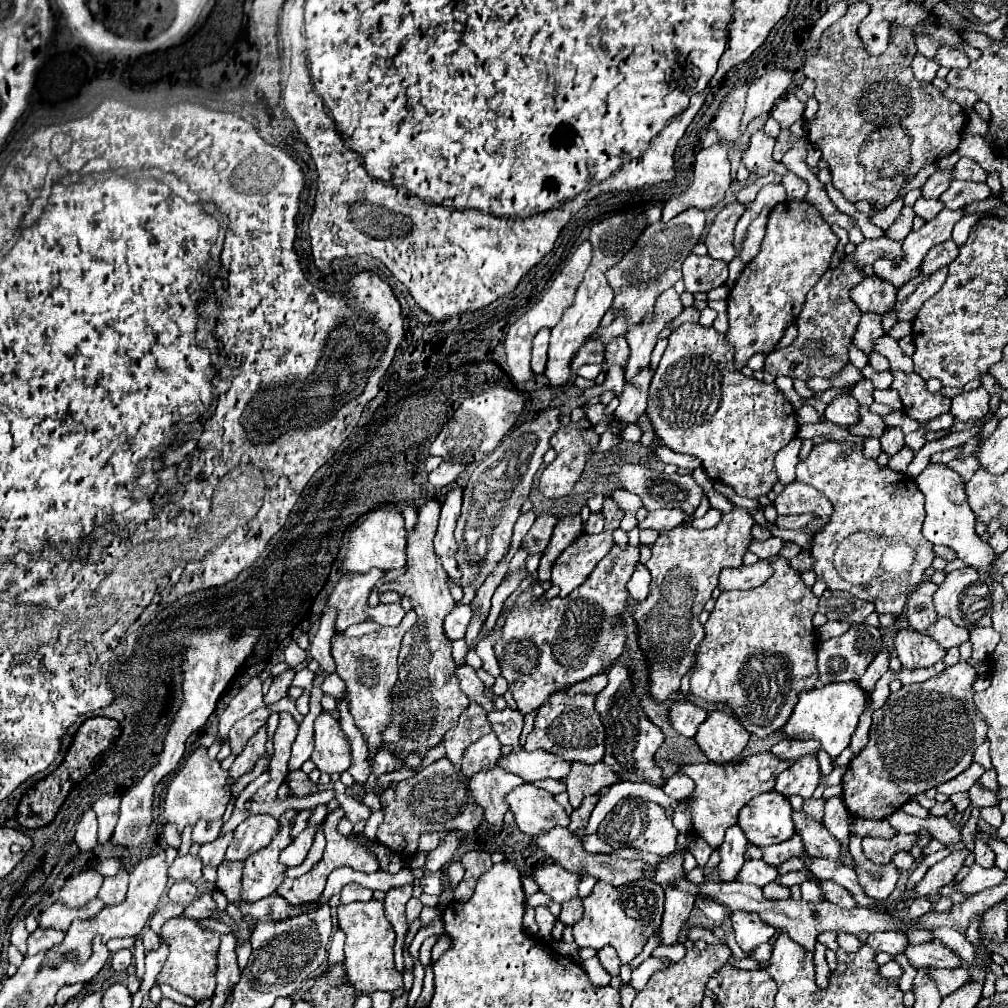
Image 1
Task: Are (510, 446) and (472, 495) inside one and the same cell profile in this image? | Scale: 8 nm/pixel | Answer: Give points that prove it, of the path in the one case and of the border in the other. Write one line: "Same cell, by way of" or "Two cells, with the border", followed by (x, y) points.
Same cell, by way of (510, 481), (485, 489)

